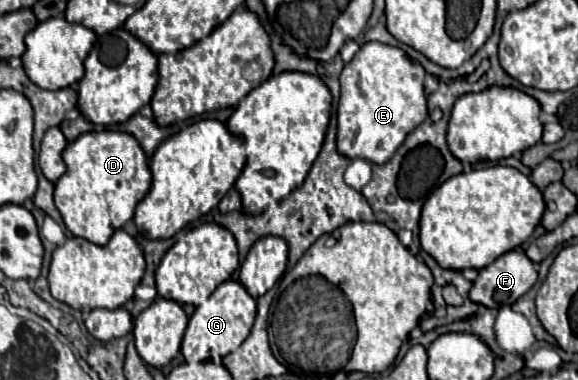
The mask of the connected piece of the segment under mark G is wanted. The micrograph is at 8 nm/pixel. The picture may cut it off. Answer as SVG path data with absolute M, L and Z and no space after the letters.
M235 280L223 282L201 306L195 308L193 316L189 318L181 354L185 362L221 362L223 356L237 350L243 340L249 336L251 326L255 322L255 298Z

